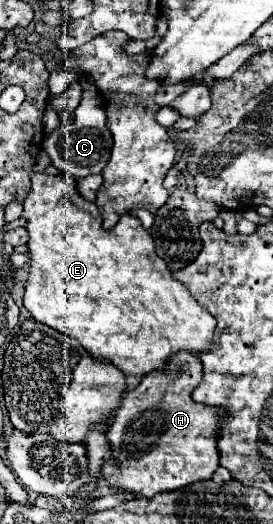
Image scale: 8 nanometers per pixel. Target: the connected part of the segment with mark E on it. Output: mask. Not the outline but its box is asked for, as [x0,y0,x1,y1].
[23,174,217,376]

